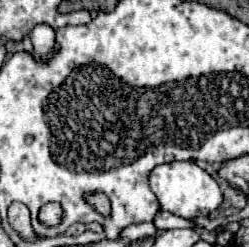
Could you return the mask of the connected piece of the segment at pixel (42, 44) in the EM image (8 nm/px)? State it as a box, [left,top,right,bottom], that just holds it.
[29,24,55,60]

